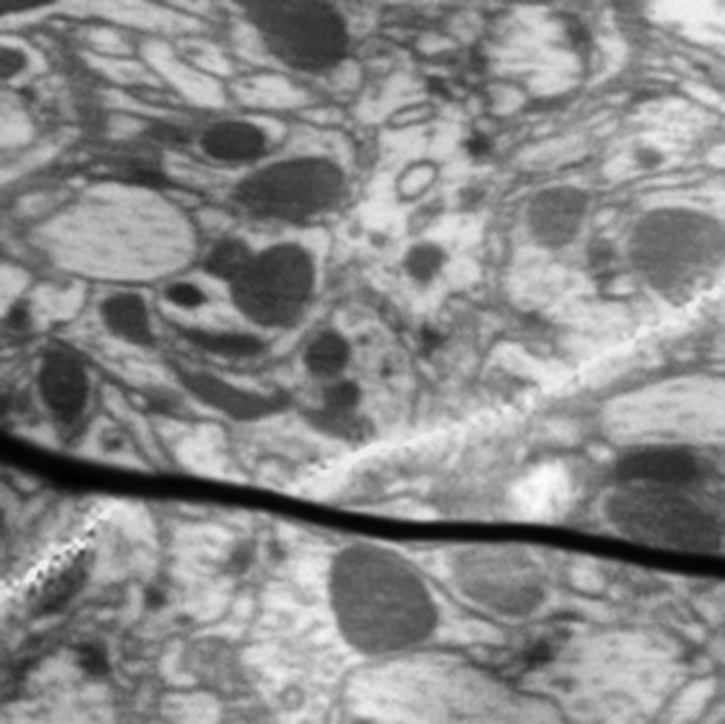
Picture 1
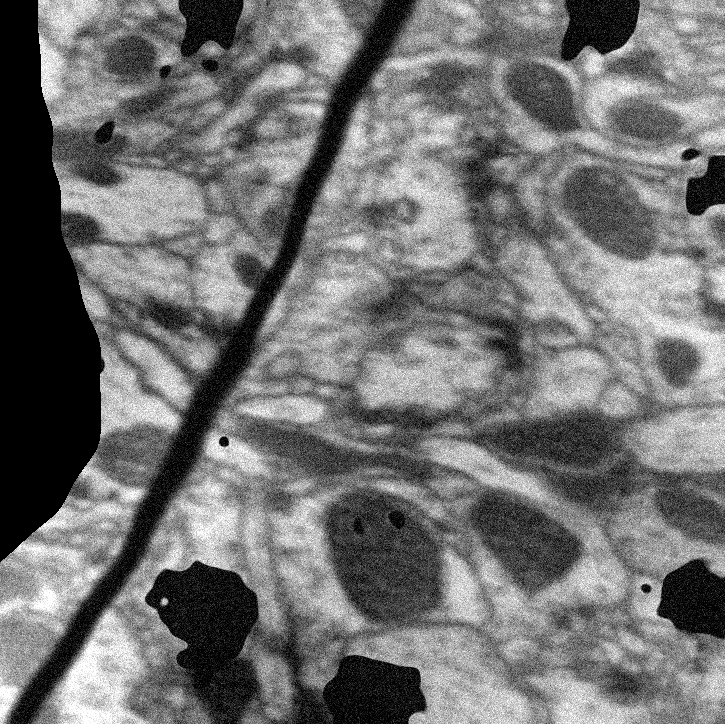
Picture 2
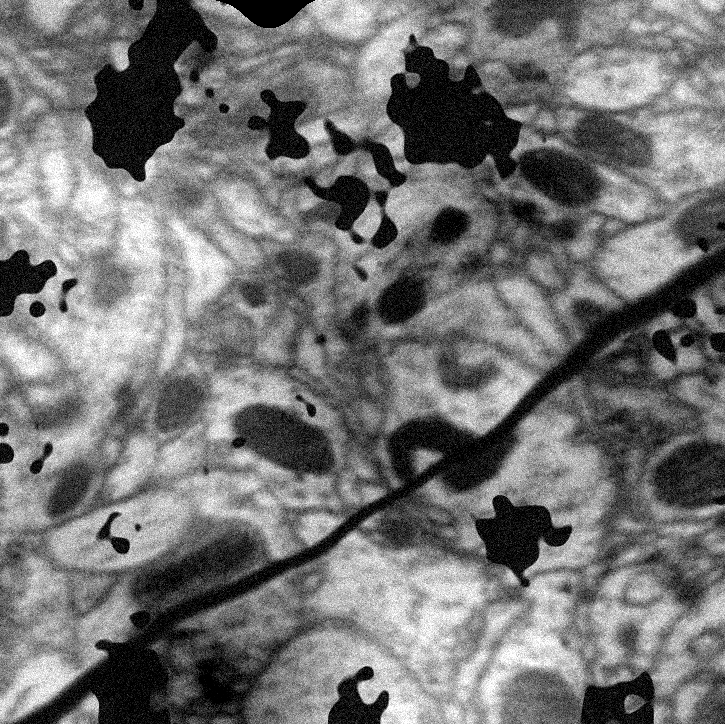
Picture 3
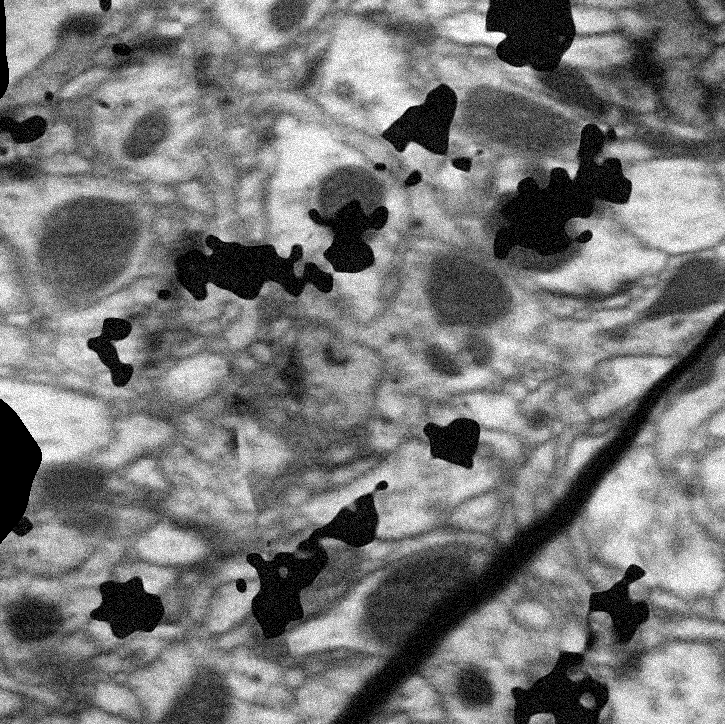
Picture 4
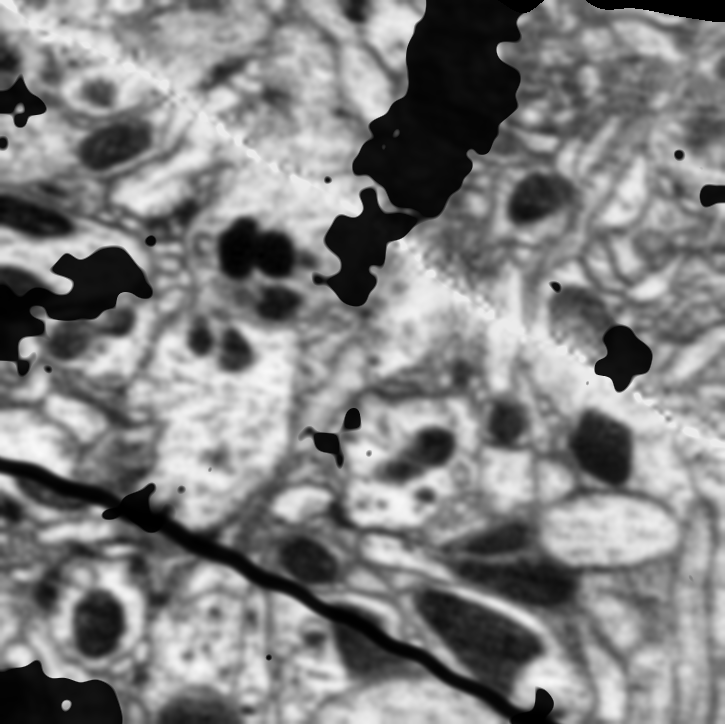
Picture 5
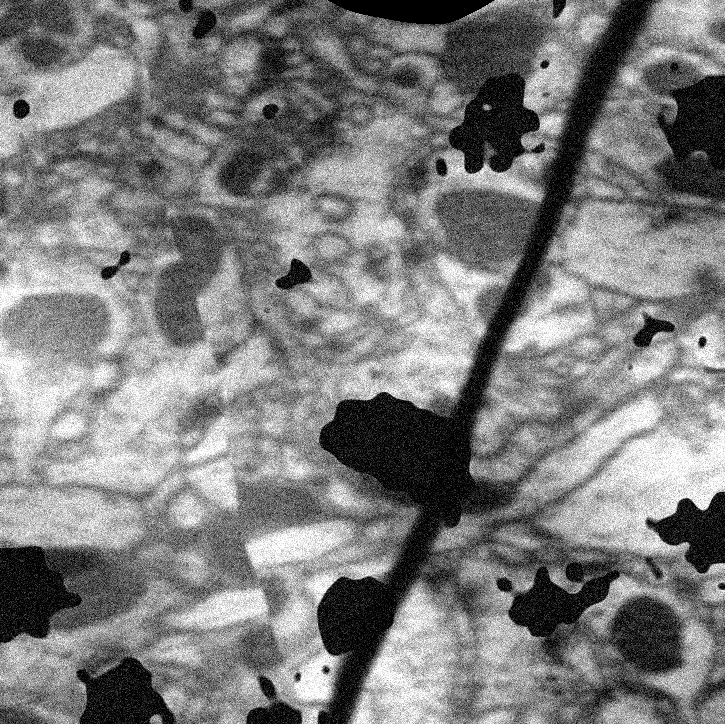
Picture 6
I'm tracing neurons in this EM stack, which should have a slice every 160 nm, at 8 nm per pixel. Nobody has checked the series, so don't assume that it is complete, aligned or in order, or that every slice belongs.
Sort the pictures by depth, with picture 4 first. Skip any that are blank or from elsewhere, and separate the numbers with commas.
4, 1, 6, 2, 5, 3

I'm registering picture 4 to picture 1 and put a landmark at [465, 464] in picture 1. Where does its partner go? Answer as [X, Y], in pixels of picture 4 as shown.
[307, 403]

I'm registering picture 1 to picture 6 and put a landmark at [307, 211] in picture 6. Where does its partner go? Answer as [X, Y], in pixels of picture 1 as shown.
[445, 182]

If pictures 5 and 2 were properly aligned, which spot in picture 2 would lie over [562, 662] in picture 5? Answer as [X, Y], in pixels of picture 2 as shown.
[594, 559]

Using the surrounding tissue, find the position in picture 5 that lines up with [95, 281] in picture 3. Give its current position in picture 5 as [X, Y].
[595, 325]

